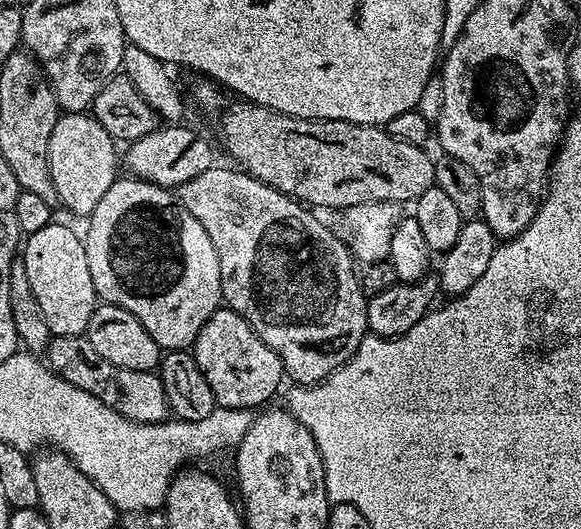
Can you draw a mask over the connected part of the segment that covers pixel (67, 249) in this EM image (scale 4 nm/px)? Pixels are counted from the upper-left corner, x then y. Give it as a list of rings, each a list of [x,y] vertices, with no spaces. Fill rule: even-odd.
[[[51,223],[48,227],[40,227],[40,231],[29,234],[20,249],[20,260],[28,271],[28,283],[32,287],[32,295],[36,295],[40,307],[44,310],[44,319],[48,319],[51,334],[56,337],[64,335],[83,336],[96,308],[96,294],[92,283],[92,271],[88,271],[88,255],[86,243],[66,225]]]

